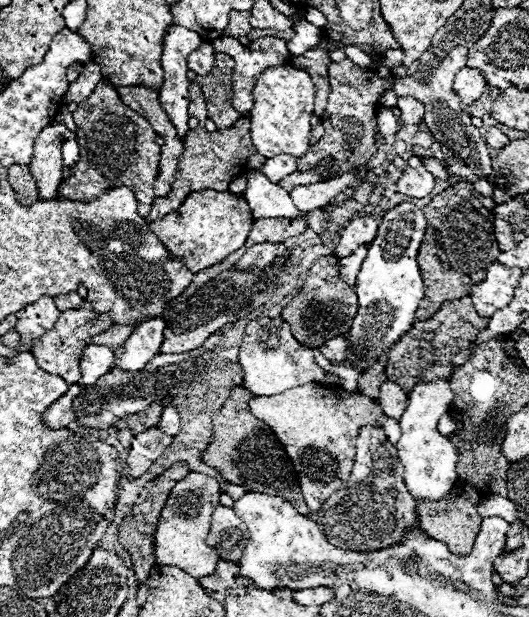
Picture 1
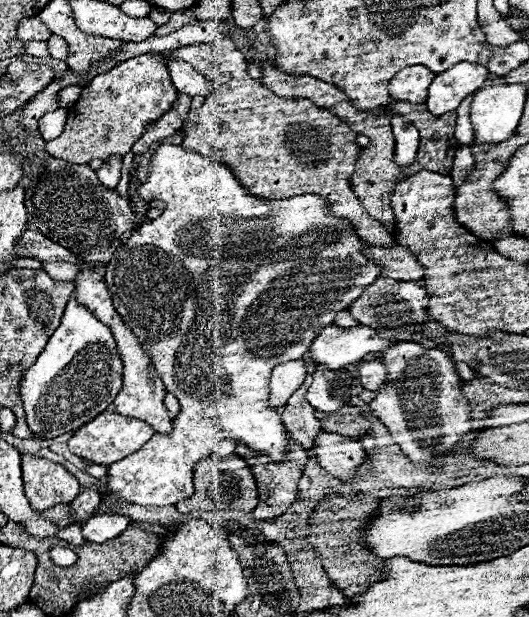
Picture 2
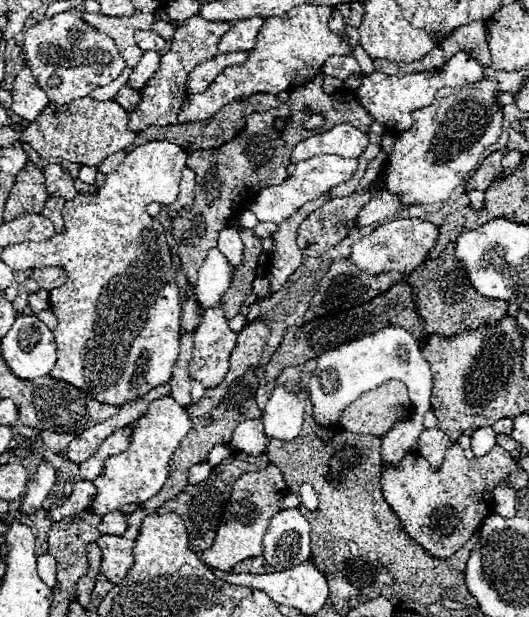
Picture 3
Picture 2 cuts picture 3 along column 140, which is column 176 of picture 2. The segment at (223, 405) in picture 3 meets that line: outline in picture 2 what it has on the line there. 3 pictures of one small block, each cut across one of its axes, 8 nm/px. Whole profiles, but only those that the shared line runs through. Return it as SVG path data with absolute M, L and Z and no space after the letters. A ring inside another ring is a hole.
M210 454L208 458L196 462L196 466L194 466L194 486L196 486L196 492L192 494L192 498L176 504L178 512L188 514L192 510L216 510L216 508L250 512L250 510L256 508L256 494L258 492L256 492L254 474L252 474L250 466L238 454L230 454L230 456Z

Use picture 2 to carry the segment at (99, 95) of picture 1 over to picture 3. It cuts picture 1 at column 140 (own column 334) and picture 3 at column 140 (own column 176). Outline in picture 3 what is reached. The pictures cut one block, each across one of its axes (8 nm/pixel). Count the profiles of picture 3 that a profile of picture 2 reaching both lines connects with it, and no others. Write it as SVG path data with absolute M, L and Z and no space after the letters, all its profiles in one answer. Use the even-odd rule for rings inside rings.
M82 12L82 18L98 32L108 34L116 42L128 68L134 68L142 58L142 50L134 42L134 30L150 28L152 22L156 20L152 14L144 12L134 12L132 16L104 16L104 14Z

